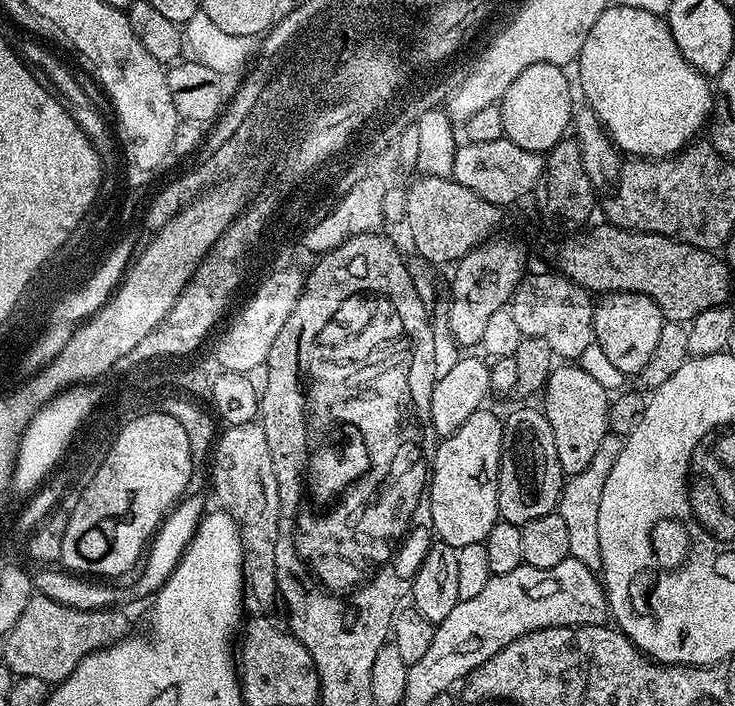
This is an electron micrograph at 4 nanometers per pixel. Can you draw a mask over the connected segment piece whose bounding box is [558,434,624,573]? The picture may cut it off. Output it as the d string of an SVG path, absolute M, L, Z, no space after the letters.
M613 434L602 438L598 451L586 466L586 470L567 477L564 487L560 490L558 511L568 528L570 556L578 558L582 566L586 566L595 573L599 573L602 566L602 550L598 547L598 502L602 502L602 490L606 487L606 474L610 474L614 462L618 462L618 454L622 454L623 445L624 440Z

